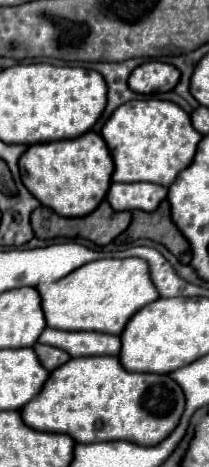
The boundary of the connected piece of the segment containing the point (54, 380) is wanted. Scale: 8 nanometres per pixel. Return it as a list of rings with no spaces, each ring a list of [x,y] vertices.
[[[79,357],[69,359],[63,367],[57,367],[49,373],[43,389],[31,403],[19,409],[23,423],[27,427],[45,431],[45,433],[65,433],[77,443],[93,441],[131,441],[137,445],[155,445],[161,443],[179,423],[185,409],[185,395],[179,385],[169,375],[155,373],[131,373],[125,371],[117,357]]]

